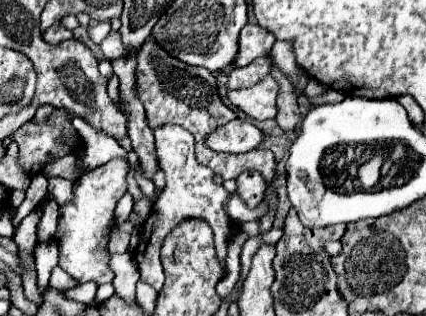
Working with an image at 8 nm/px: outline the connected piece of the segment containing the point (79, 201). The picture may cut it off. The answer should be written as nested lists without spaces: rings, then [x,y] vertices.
[[[115,157],[109,163],[97,167],[95,171],[89,171],[83,175],[79,185],[73,185],[73,199],[67,201],[63,207],[59,207],[59,219],[57,219],[57,233],[53,235],[53,241],[59,247],[59,267],[65,269],[77,283],[95,281],[95,283],[111,283],[115,273],[109,267],[109,231],[111,231],[111,219],[115,213],[117,201],[127,191],[127,173],[129,173],[129,161],[123,157]]]

